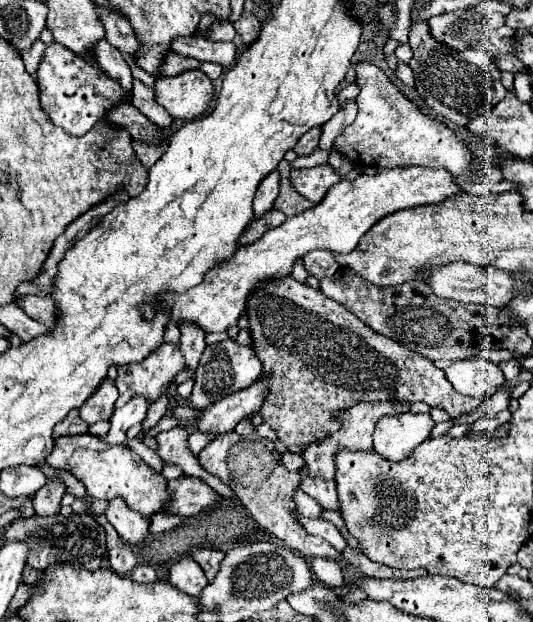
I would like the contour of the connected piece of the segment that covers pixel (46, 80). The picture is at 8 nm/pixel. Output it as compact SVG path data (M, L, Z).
M46 44L42 62L38 66L38 88L40 88L40 104L44 108L44 112L50 116L50 120L64 128L70 136L84 136L98 120L102 120L106 116L106 110L112 108L118 102L124 102L124 92L120 88L120 84L116 80L112 80L108 74L104 74L96 64L90 64L88 60L84 60L82 56L76 56L72 50L64 48L62 44Z

